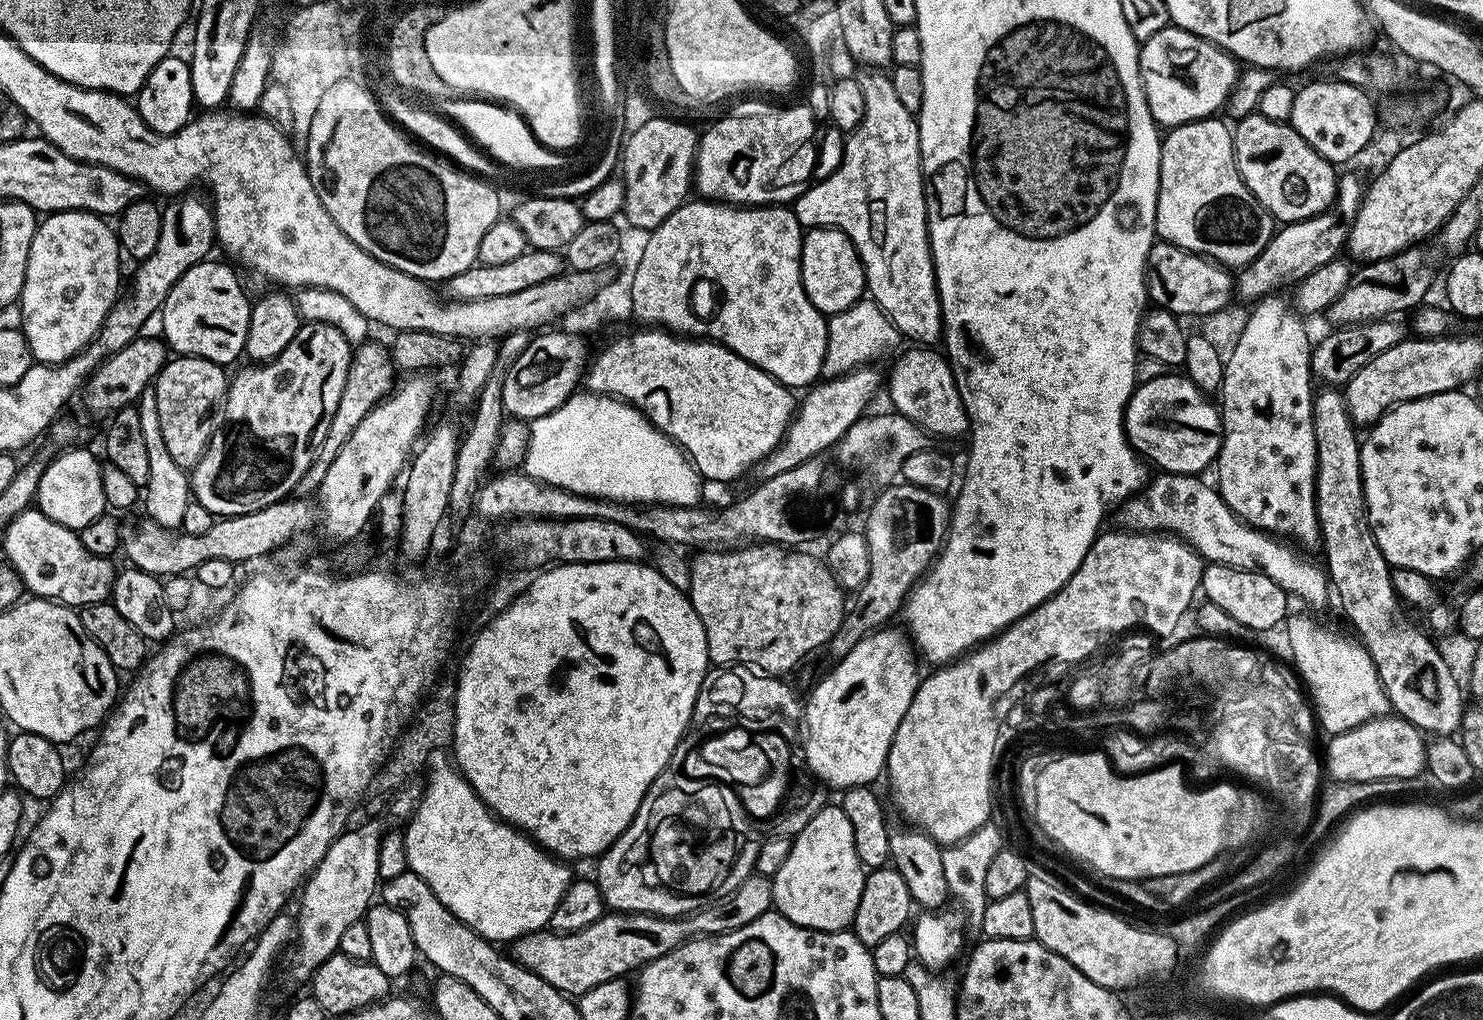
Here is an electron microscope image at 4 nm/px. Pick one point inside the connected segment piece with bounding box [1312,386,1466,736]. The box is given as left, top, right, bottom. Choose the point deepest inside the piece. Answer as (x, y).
(1421, 688)

